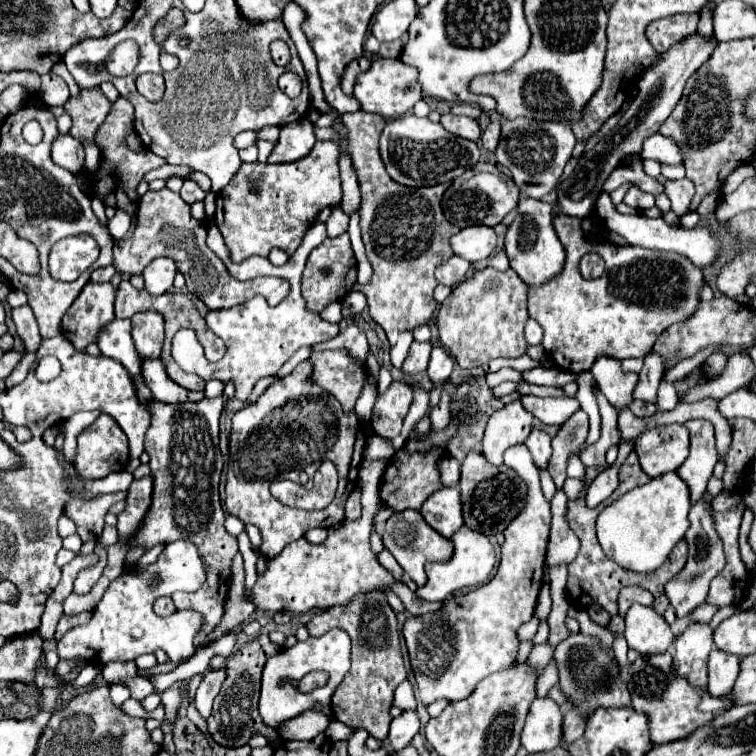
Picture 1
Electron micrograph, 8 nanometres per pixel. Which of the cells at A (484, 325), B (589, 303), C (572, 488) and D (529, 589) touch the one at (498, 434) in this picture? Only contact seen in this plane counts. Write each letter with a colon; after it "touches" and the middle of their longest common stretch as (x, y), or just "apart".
A: apart
B: apart
C: apart
D: touches (508, 448)

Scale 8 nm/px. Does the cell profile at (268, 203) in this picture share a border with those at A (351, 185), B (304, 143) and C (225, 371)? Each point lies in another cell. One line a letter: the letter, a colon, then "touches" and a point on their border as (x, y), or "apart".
A: touches (340, 178)
B: touches (293, 160)
C: touches (228, 247)

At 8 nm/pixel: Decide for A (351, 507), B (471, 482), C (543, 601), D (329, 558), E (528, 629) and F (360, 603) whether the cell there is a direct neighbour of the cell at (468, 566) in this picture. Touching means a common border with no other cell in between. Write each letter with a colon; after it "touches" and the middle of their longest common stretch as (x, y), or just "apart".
A: apart
B: touches (475, 530)
C: apart
D: touches (426, 600)
E: apart
F: apart

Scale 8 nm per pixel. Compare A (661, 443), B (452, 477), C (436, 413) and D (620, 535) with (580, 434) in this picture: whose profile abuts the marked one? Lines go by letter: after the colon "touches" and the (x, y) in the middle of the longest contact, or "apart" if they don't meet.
A: apart
B: apart
C: apart
D: apart

